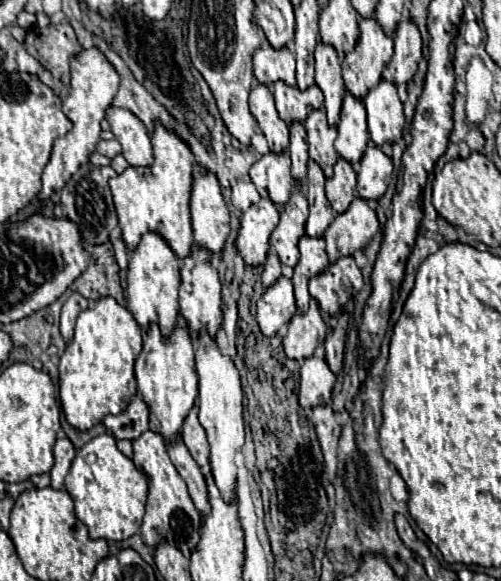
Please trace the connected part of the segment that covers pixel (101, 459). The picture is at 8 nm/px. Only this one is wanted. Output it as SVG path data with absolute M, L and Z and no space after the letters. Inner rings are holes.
M109 432L91 438L83 448L77 450L77 456L65 478L65 490L71 494L75 514L89 528L91 538L121 542L139 530L147 502L147 478L135 468L131 458L119 452L115 438Z

